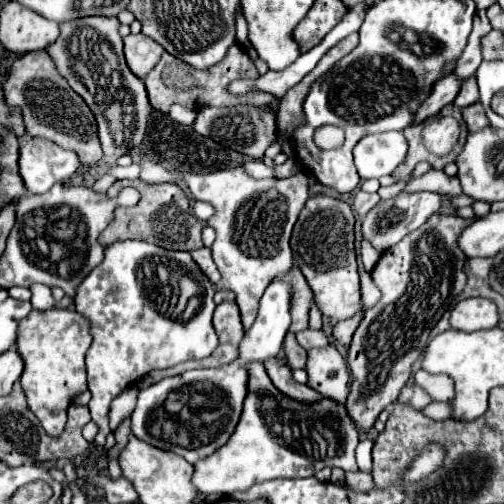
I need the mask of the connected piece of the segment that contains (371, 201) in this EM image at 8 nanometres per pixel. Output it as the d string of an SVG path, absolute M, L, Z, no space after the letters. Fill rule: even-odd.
M358 191L356 197L354 197L354 211L360 215L360 217L366 217L366 213L370 209L374 209L376 205L380 203L380 195L378 193L364 193L364 191Z

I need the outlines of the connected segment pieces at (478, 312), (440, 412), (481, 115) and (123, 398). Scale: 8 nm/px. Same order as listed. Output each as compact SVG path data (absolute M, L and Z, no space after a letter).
M472 297L460 301L450 313L452 329L460 331L478 331L478 329L492 329L500 321L498 307L492 299Z
M434 401L434 403L430 403L426 409L422 409L428 417L432 417L432 419L448 419L448 417L452 417L452 407L450 407L450 403L438 403L438 401Z
M474 103L468 109L464 109L462 115L464 115L464 121L466 121L470 133L488 127L488 117L486 117L486 113L484 113L484 109L482 109L480 103Z
M130 385L128 389L124 389L110 405L110 429L114 431L122 419L130 417L132 415L132 409L136 405L136 395L138 395L138 387L136 385Z

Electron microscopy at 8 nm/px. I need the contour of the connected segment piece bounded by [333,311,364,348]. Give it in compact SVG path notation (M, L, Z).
M364 311L358 313L358 315L352 317L352 319L346 319L335 323L333 326L334 339L348 348L354 332L356 331L356 327L358 327L358 323L360 323L360 319L362 319L362 315L364 315Z

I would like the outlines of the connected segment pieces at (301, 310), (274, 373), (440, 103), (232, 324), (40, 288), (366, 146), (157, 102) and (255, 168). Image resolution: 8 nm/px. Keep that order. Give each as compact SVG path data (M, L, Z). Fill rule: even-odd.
M294 267L284 281L292 283L294 287L294 297L292 297L292 325L290 333L298 333L308 329L308 311L310 311L310 301L312 301L312 289L304 281L304 275L300 273L298 267Z
M272 357L272 359L264 361L264 367L268 369L268 377L272 379L272 383L274 383L284 395L288 395L288 397L292 397L292 399L298 399L298 401L308 401L308 403L318 401L318 399L322 397L322 395L316 393L312 387L296 383L294 377L292 377L292 369L290 369L286 363L282 363L278 357Z
M450 73L446 77L442 77L434 89L432 89L432 95L424 101L424 105L420 107L420 111L416 113L416 121L414 123L422 123L424 119L428 117L434 117L440 113L440 109L448 103L454 101L456 93L460 91L460 85L464 83L464 79L460 79L456 73Z
M222 301L216 307L216 311L214 311L214 329L216 329L218 339L220 339L218 349L202 361L190 361L190 363L172 367L172 375L184 373L186 369L196 369L196 367L220 367L220 365L230 363L232 359L238 357L238 353L240 353L238 347L240 347L240 341L244 339L244 329L242 329L238 305L234 301Z
M36 283L36 285L30 287L30 291L32 291L32 299L30 299L30 301L32 301L32 307L34 307L34 309L46 311L46 309L56 307L56 299L52 297L52 291L50 291L48 285Z
M402 131L366 135L354 147L354 163L360 179L380 179L382 175L392 175L404 161L406 149L408 143Z
M232 45L226 53L226 57L222 59L222 63L218 63L214 69L208 71L196 71L190 65L186 65L184 61L178 61L176 57L172 57L170 53L164 53L160 63L144 77L146 83L146 91L150 97L150 105L160 109L160 111L168 111L172 103L180 103L180 105L188 105L188 107L204 107L204 105L226 105L226 107L236 107L240 105L240 101L246 101L248 95L244 97L232 97L228 95L226 87L230 81L234 79L242 79L242 77L250 77L256 79L258 71L254 67L254 63L250 61L246 49L242 45Z
M254 159L245 163L243 166L246 169L246 172L256 179L274 177L275 167L268 167L261 159Z

